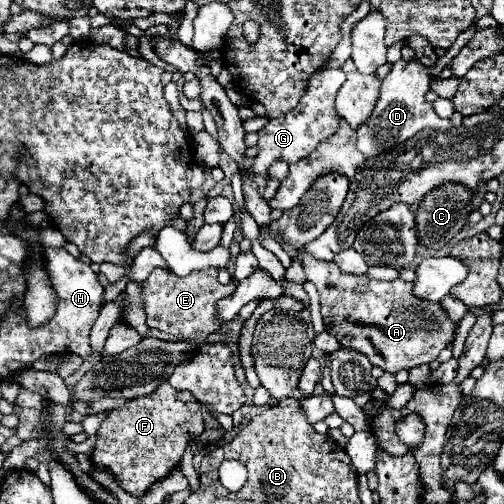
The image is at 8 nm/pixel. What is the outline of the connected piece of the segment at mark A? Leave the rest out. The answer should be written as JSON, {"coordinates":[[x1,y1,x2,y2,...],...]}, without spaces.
{"coordinates":[[301,254,307,280,311,280,321,298,321,314,327,330,341,346,355,348,371,358,385,372,399,372,419,364,433,362,439,352,455,338,455,324,439,304,427,304,411,296,411,284,403,280,371,280,365,274,345,274,335,262,315,260]]}

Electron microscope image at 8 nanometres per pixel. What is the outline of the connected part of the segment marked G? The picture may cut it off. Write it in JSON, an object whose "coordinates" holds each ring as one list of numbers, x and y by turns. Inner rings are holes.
{"coordinates":[[321,68,319,72,315,72,309,82,307,82,307,88,305,88,305,94,299,98,299,104,287,112,285,116,279,116,279,118,271,118,259,132,259,142,257,142,257,156,253,160,253,168,251,168,251,174,255,178,265,178,267,176,267,170,273,162,277,160,283,160,287,164,295,164,297,160,309,156,317,144,321,144,323,140,327,140,329,136,333,136,339,126,341,126,341,116,337,114,333,102,335,102,335,94,337,90,341,88,345,76,343,72,337,70,331,70,331,68]]}

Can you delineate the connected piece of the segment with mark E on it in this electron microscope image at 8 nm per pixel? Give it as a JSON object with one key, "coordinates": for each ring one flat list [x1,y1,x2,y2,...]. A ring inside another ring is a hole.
{"coordinates":[[155,268,143,282,147,326,189,340,205,340,209,334,217,332,219,326,215,320,215,302,235,290,233,282,221,284,217,280,217,272,217,268,203,268,193,270,185,278,179,278,165,268]]}

